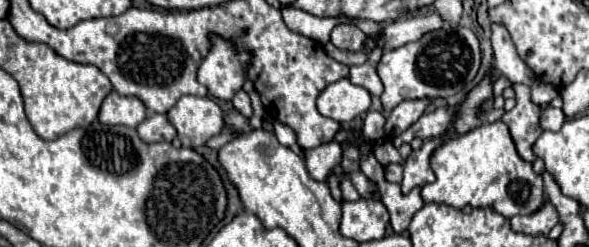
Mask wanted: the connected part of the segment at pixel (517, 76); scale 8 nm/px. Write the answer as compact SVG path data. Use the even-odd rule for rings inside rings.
M491 24L491 44L493 44L493 56L495 56L495 68L507 76L511 82L523 82L527 86L533 84L535 76L533 72L521 62L511 36L505 26L501 24Z

